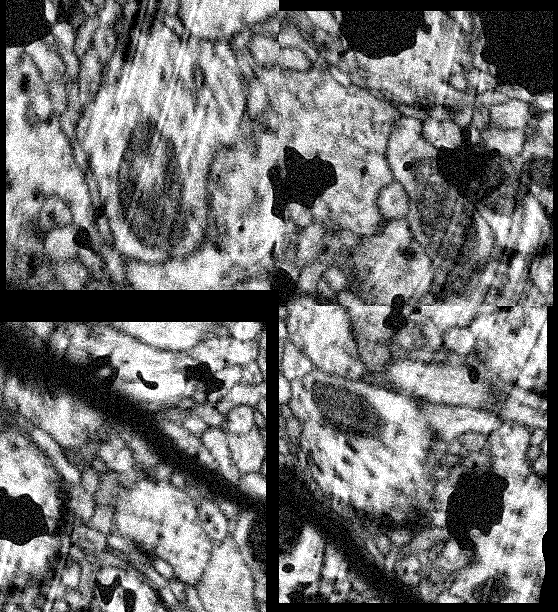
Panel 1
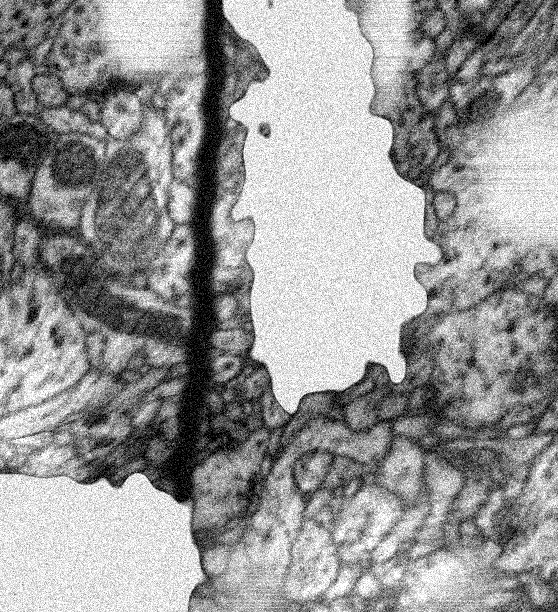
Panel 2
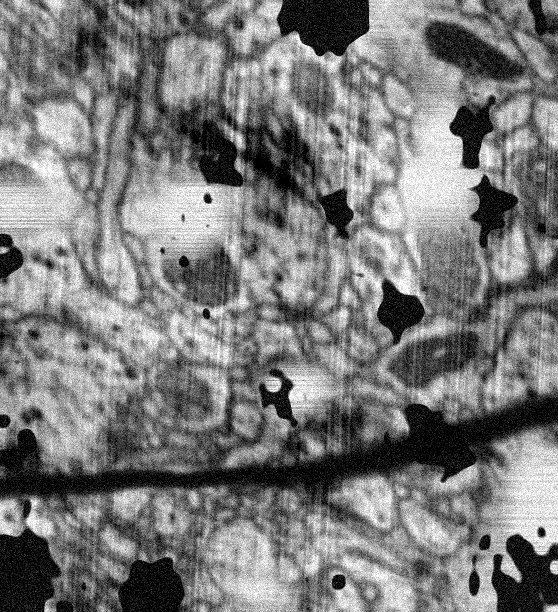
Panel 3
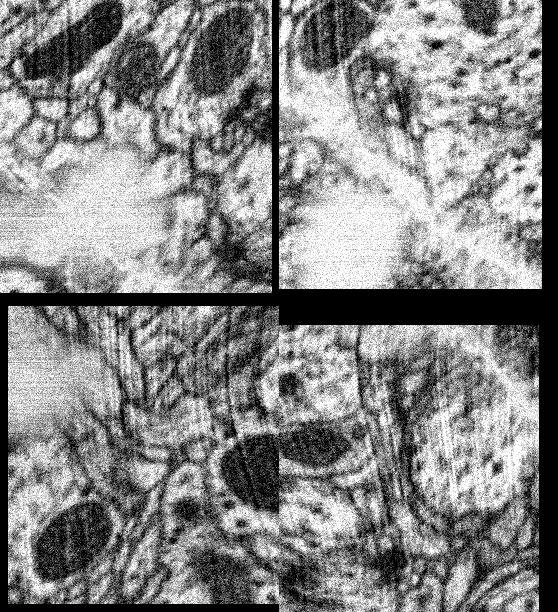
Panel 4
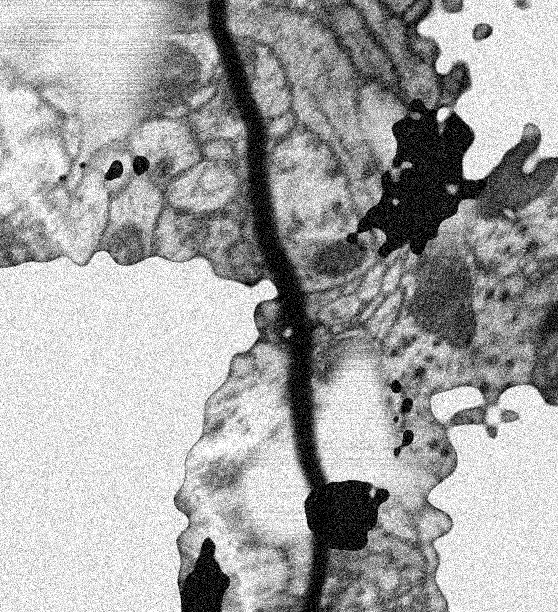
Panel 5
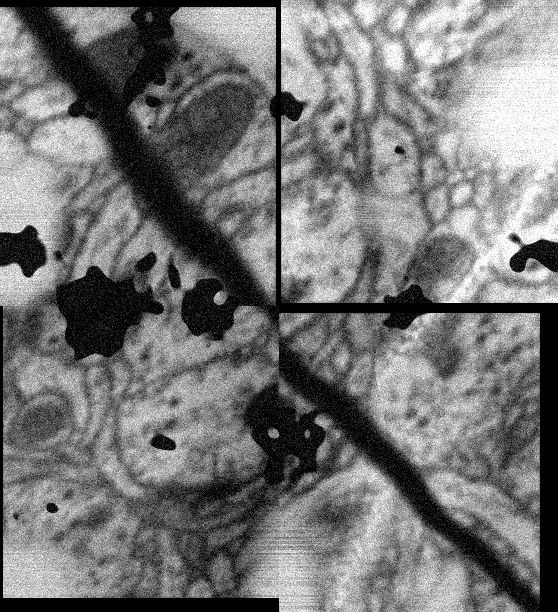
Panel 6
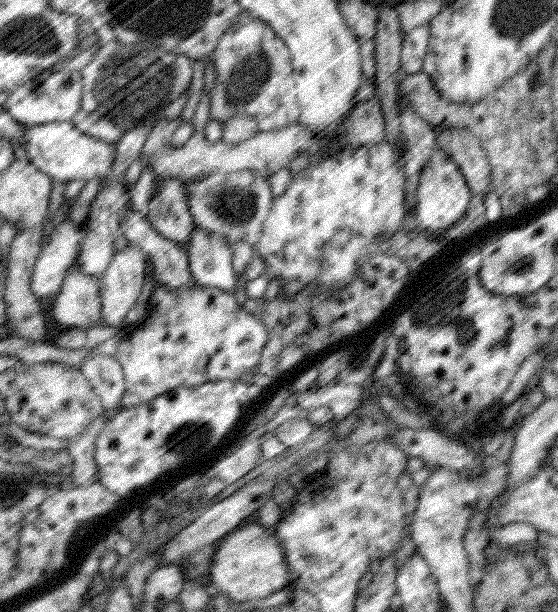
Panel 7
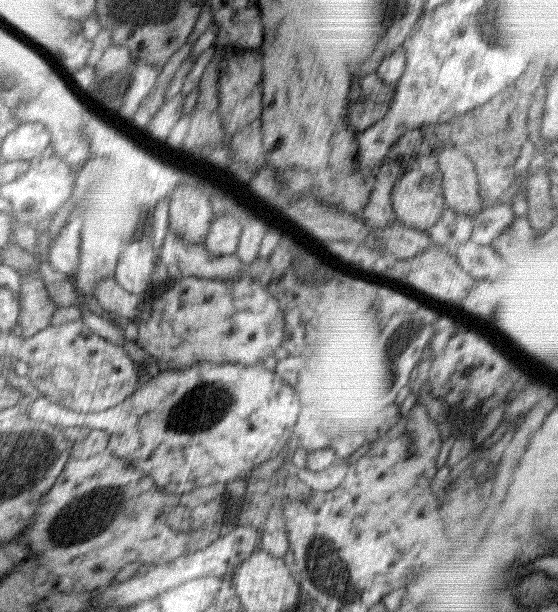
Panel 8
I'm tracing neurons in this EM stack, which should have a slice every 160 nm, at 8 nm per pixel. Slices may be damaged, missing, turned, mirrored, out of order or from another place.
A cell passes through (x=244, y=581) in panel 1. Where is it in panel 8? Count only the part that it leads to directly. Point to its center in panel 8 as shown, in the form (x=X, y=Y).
(x=264, y=586)

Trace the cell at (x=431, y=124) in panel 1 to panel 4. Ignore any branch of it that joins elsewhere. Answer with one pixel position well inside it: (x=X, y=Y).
(x=125, y=124)

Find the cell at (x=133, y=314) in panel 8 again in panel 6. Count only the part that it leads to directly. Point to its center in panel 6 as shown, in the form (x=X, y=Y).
(x=117, y=221)

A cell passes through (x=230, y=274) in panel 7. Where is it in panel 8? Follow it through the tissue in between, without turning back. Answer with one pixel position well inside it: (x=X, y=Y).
(x=224, y=236)

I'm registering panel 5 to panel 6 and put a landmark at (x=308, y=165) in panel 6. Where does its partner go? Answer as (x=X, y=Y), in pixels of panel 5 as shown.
(x=303, y=127)

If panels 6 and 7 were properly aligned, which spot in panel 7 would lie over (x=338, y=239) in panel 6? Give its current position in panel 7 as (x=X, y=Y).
(x=374, y=216)

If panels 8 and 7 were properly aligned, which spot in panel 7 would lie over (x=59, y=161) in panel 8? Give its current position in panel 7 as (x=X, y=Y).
(x=48, y=181)

